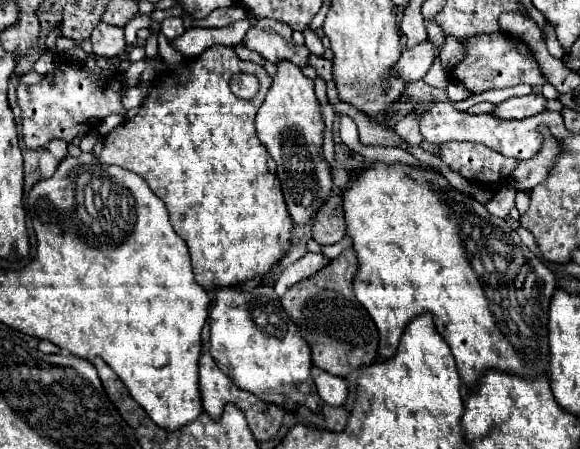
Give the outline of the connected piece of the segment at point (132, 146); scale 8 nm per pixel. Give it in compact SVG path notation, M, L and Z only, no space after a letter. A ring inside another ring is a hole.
M212 45L208 47L200 57L196 59L190 59L190 61L182 61L178 65L178 69L174 71L166 71L166 73L160 73L160 75L170 75L170 77L158 77L152 85L152 91L150 95L146 97L140 113L128 121L124 121L122 125L118 125L112 133L108 133L104 137L104 149L100 153L100 163L104 165L118 165L122 169L128 169L128 171L134 171L138 175L142 175L148 183L148 187L166 203L168 207L168 213L170 213L170 221L172 221L172 227L174 231L186 241L188 249L190 249L190 257L192 257L192 265L194 265L194 277L196 281L204 287L204 289L214 289L214 287L234 287L234 285L240 285L244 281L250 281L254 277L262 277L262 275L268 275L272 271L274 265L280 263L280 259L290 251L290 245L292 245L292 239L294 239L294 221L292 217L288 215L288 209L286 209L286 203L284 203L284 197L282 197L282 191L280 191L280 185L276 181L276 177L268 171L266 167L266 161L268 161L268 153L266 149L262 149L262 143L258 141L256 133L254 133L254 117L258 113L258 105L262 105L264 97L266 97L266 91L270 89L270 81L272 77L264 71L264 67L260 67L258 63L252 63L248 61L248 73L256 75L258 81L260 81L260 91L254 99L240 99L236 97L232 91L230 91L230 77L238 71L242 71L242 61L238 59L238 55L234 53L232 47L226 47L226 45Z

